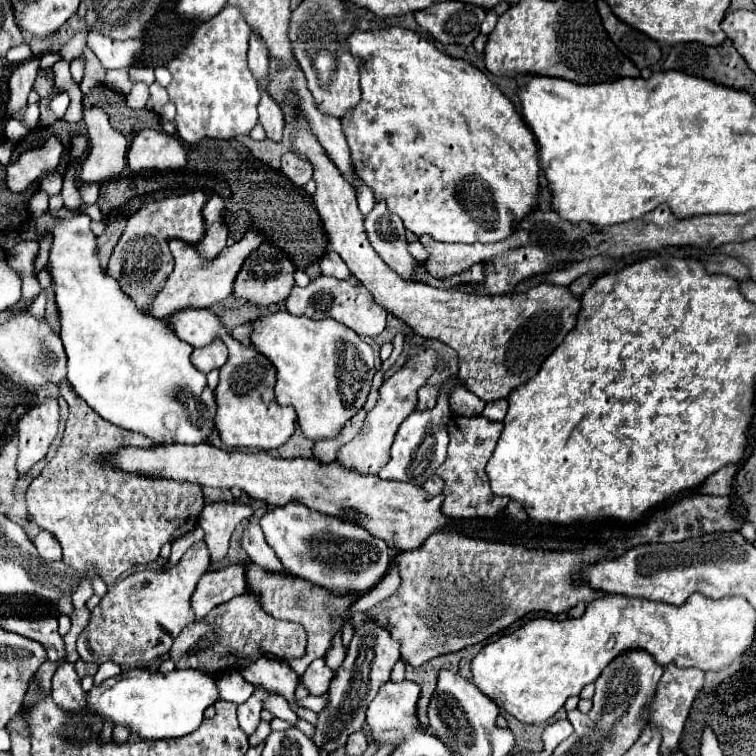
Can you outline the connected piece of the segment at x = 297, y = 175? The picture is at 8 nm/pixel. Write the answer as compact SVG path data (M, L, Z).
M289 151L281 157L281 171L297 185L297 187L303 187L309 179L311 179L311 173L313 173L313 167L307 159L301 159L295 151Z

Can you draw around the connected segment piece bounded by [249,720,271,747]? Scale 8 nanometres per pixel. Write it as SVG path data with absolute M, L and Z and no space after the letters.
M261 720L256 731L249 737L249 746L255 747L262 741L265 741L271 733L270 722Z

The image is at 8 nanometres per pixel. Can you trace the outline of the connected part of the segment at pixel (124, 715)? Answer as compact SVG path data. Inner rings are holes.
M129 669L87 691L85 709L71 711L69 719L63 723L63 739L75 749L89 745L89 741L93 741L93 729L87 723L91 717L99 719L101 723L111 723L113 727L125 725L131 735L137 735L143 741L183 737L201 725L203 711L217 699L215 677L201 673L199 669L175 669L169 675L159 675L157 671L151 673L145 669Z

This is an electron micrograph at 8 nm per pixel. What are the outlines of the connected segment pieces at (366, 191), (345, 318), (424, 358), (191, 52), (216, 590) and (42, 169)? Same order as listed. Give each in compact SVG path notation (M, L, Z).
M363 183L359 185L359 191L357 191L357 202L359 211L363 213L363 216L366 216L369 213L369 209L373 209L373 205L375 205L371 189L367 185L363 185Z
M351 275L345 281L337 281L335 277L317 277L311 279L307 287L293 287L291 295L285 299L285 309L293 315L305 315L313 319L335 319L345 327L353 329L357 335L379 335L385 329L385 309L373 301L373 295Z
M419 351L415 359L411 359L405 367L401 367L395 375L385 379L385 383L379 391L377 405L367 413L365 425L357 433L357 437L339 449L337 463L341 463L343 467L347 467L351 471L359 471L359 473L365 473L365 475L379 473L385 467L385 463L389 461L389 449L391 449L393 437L395 437L399 425L403 423L403 419L415 409L417 389L423 387L427 377L433 373L435 361L437 361L435 351Z
M225 7L211 21L199 25L181 55L169 61L167 69L173 75L173 81L167 91L171 103L177 107L177 135L185 143L197 143L205 137L233 139L237 135L249 135L257 123L261 93L247 67L249 33L251 29L245 25L239 9Z
M237 561L229 567L207 571L197 585L197 591L191 599L197 621L203 619L215 605L221 605L237 595L243 595L249 589L249 581L245 577L249 561Z
M49 137L43 145L21 153L15 163L7 165L7 187L11 191L25 191L29 185L41 181L57 169L63 151L65 145L61 139Z

